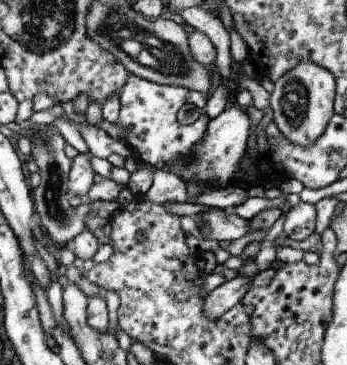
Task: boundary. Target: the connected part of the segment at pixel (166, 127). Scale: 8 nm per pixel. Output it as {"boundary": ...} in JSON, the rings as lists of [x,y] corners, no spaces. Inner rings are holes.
{"boundary":[[[132,74],[121,99],[122,113],[119,125],[130,130],[127,142],[138,150],[136,160],[151,163],[159,169],[166,168],[179,157],[189,158],[197,144],[207,134],[212,121],[205,114],[209,98],[205,93],[194,91],[189,87],[162,85]],[[187,104],[194,104],[203,110],[203,114],[190,125],[181,124],[179,120],[181,108]]]}

